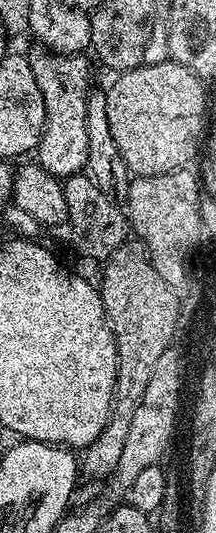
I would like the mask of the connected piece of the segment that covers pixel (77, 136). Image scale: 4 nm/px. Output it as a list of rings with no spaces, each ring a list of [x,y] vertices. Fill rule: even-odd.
[[[34,45],[28,51],[36,85],[40,85],[40,97],[44,97],[46,120],[42,140],[38,142],[36,162],[48,173],[63,181],[86,171],[88,161],[88,97],[90,84],[90,63],[85,54],[58,55],[47,51],[41,45]]]

